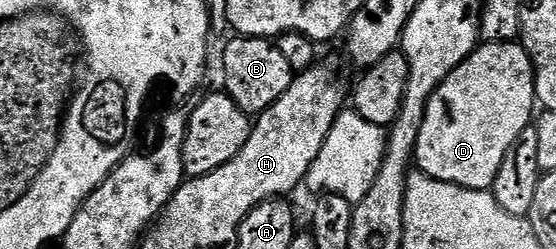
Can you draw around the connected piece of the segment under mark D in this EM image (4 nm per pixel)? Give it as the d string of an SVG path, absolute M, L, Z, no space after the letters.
M485 42L473 49L467 59L455 70L451 70L451 74L447 74L447 78L438 85L435 94L427 102L427 110L423 118L423 126L419 130L419 138L417 139L417 154L415 164L420 171L426 176L442 180L448 184L458 184L464 188L474 188L476 192L483 192L492 189L495 178L499 174L499 166L503 166L503 158L507 158L507 154L517 143L517 139L526 135L528 126L534 119L535 105L537 104L537 91L535 90L535 78L533 77L533 63L527 54L527 50L519 42Z

